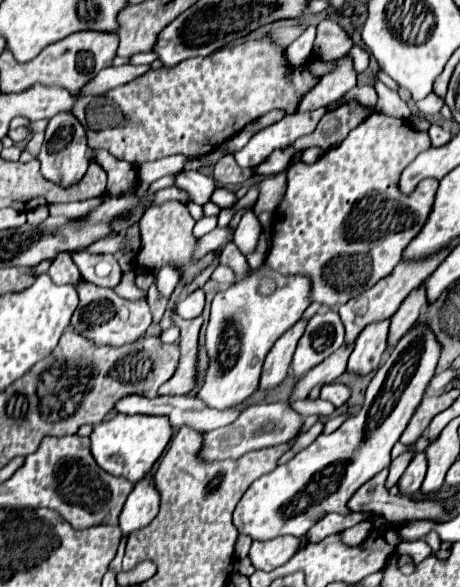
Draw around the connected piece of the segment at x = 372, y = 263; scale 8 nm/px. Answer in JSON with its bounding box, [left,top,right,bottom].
[268,113,439,307]

